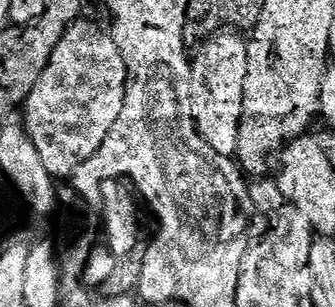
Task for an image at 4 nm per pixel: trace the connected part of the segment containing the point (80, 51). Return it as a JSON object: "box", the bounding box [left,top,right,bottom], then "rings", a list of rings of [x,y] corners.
{"box":[24,21,126,180],"rings":[[[76,21],[64,32],[60,44],[56,44],[56,52],[52,52],[52,60],[48,60],[48,68],[44,68],[24,103],[26,135],[36,148],[40,164],[58,180],[69,179],[73,171],[104,144],[116,116],[120,116],[126,95],[126,65],[120,48],[116,48],[105,29],[86,21]]]}

